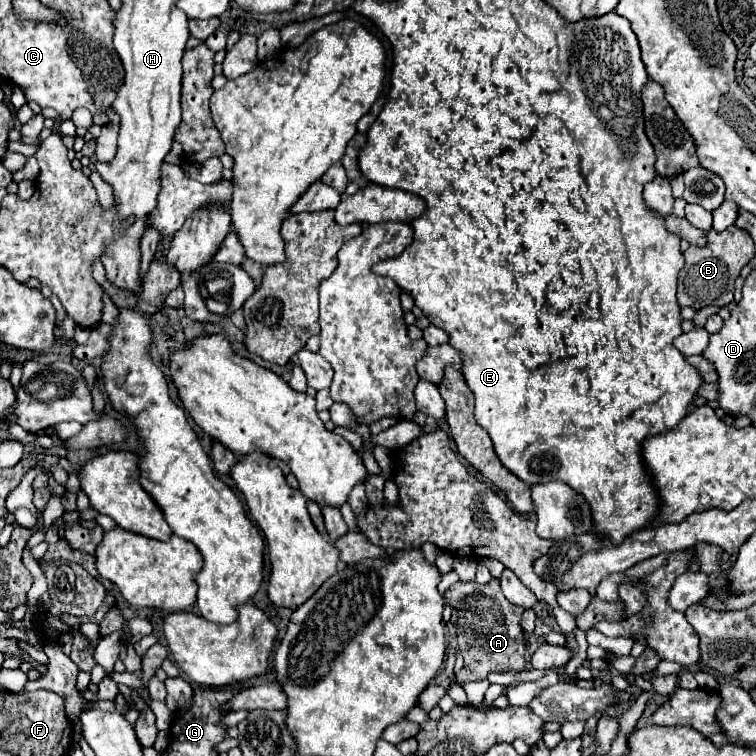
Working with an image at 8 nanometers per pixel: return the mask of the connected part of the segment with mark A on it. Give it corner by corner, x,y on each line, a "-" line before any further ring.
496,578
488,584
476,582
456,582
444,592
446,604
452,602
452,618
450,622
456,628
460,654
464,658
464,668
456,674
458,682
476,682
484,680
490,672
506,672
506,670
524,670
524,630
520,628
520,618
524,608
510,604

